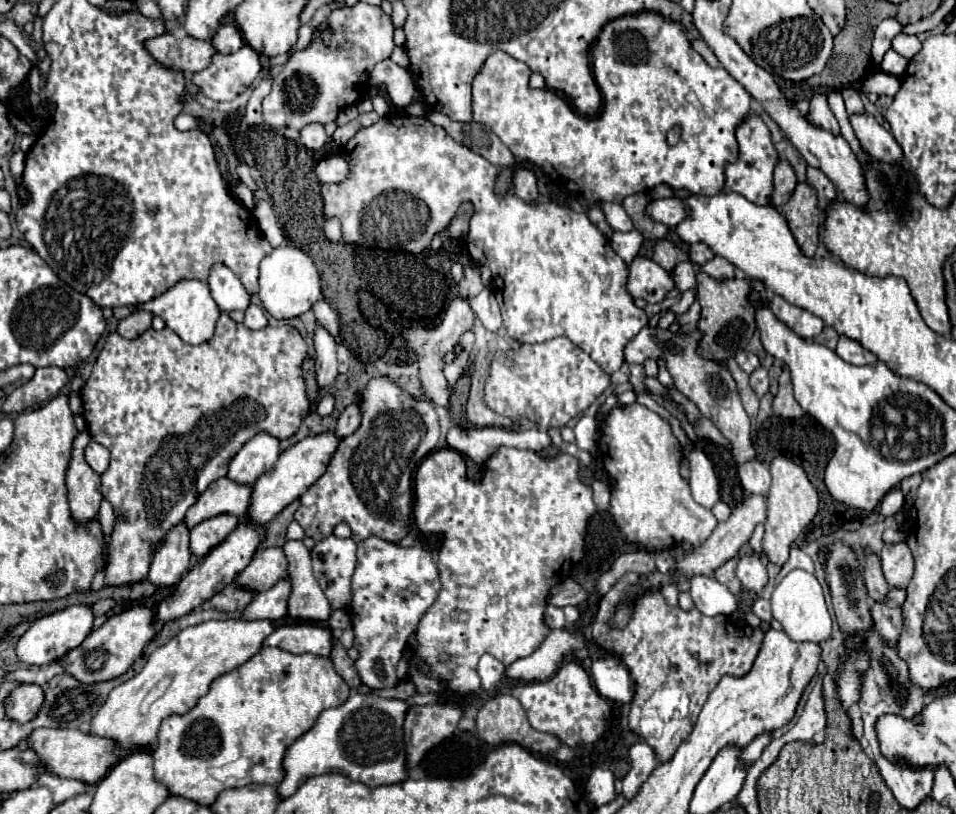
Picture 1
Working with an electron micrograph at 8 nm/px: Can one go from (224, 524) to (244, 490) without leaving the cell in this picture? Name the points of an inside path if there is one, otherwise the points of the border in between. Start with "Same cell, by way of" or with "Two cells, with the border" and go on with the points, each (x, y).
Two cells, with the border (190, 528), (195, 527), (201, 521), (205, 521), (205, 519), (211, 519), (211, 517), (216, 517), (217, 515), (229, 514), (240, 518)

